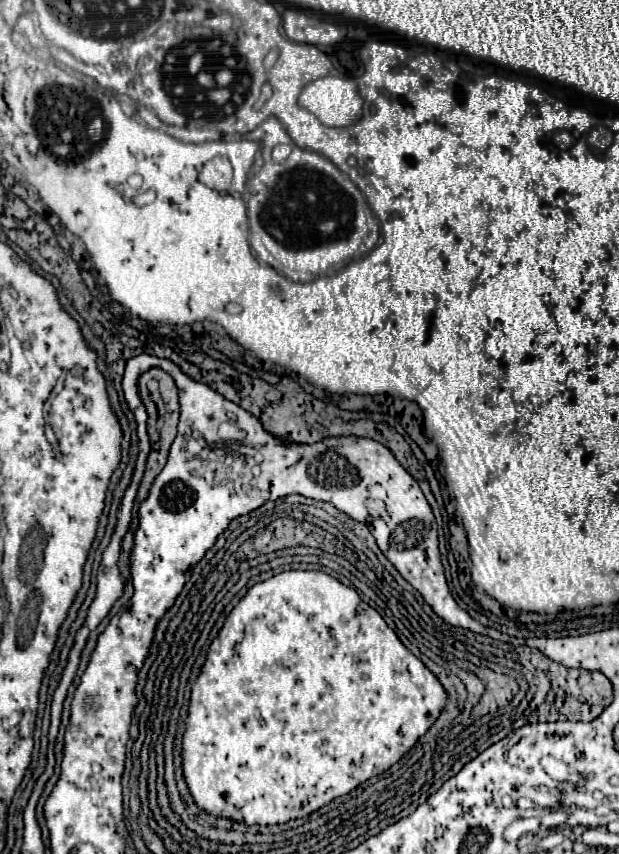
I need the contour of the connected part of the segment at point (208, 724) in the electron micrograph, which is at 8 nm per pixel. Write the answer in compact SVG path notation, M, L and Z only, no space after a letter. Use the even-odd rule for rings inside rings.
M282 571L262 583L252 585L246 591L238 605L228 613L222 629L208 647L206 661L190 691L186 731L182 735L182 775L190 795L194 797L194 803L202 811L214 817L232 819L234 823L280 825L318 811L336 797L354 791L370 777L380 775L398 763L434 725L444 705L446 691L436 675L432 675L432 671L428 671L428 667L424 667L424 663L402 645L398 635L388 627L380 613L364 603L352 587L342 585L324 571Z

